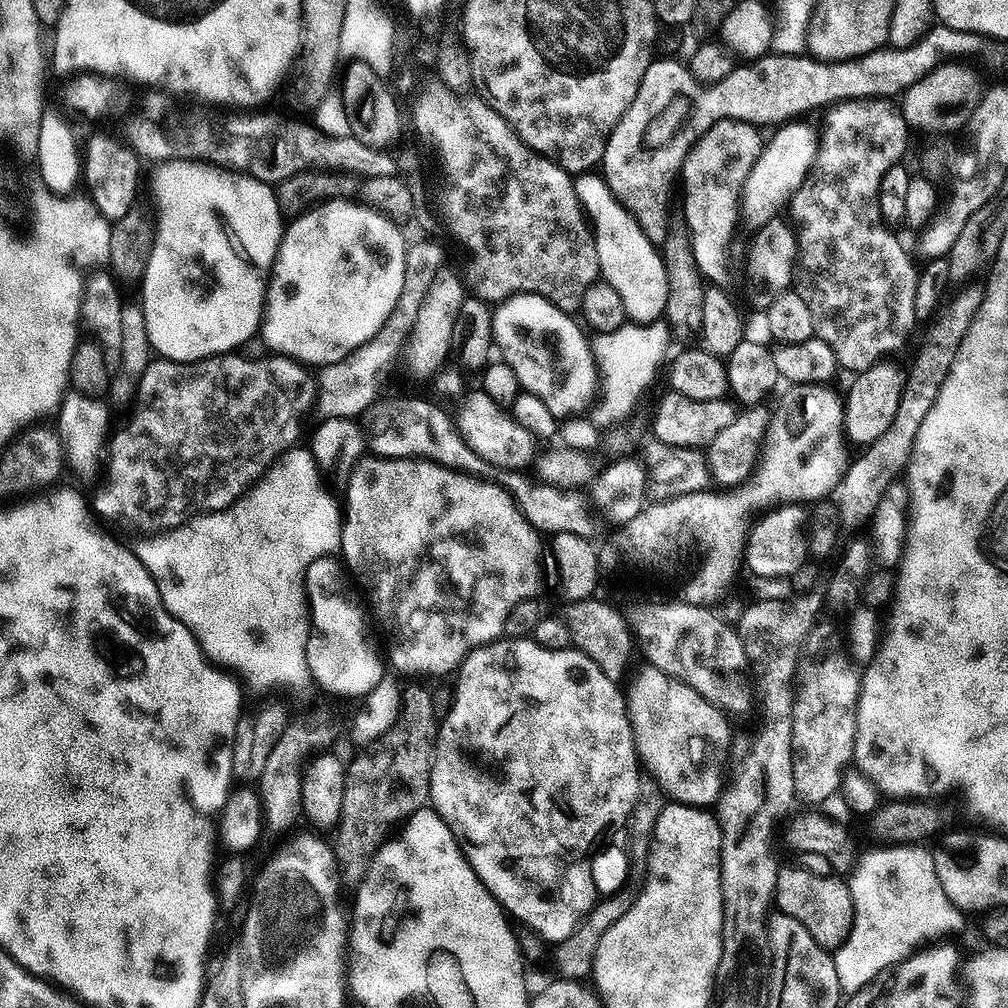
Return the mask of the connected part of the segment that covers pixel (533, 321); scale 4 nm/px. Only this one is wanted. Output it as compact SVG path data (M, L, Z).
M524 293L503 300L501 304L495 305L492 313L492 339L498 352L504 355L501 356L503 363L510 365L514 374L518 374L521 389L542 398L542 403L550 409L550 414L557 418L579 417L584 414L579 412L586 411L591 406L592 399L597 399L598 396L598 373L596 360L592 356L592 345L589 337L584 337L585 329L572 320L575 319L569 313L558 310L558 306L554 306L546 298Z

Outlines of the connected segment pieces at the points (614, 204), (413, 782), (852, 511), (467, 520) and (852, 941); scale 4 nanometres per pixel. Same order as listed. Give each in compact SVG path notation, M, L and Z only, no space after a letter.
M580 174L575 177L580 206L596 240L600 275L622 298L628 320L634 324L649 324L663 317L668 297L668 275L661 249L642 234L638 222L614 198L610 186L600 174Z
M423 683L403 685L400 712L394 723L371 744L357 751L352 761L347 761L338 823L340 837L334 841L336 866L345 885L359 886L366 870L370 870L374 854L393 835L394 829L429 803L438 712L436 716L435 698L420 684Z
M970 286L961 292L963 293L960 298L949 308L948 316L933 330L928 348L917 356L912 374L909 373L900 396L898 414L894 414L894 422L890 422L886 434L879 436L875 442L861 451L864 453L858 460L851 461L830 493L831 503L836 505L845 529L854 527L860 516L871 518L875 515L882 494L888 489L888 485L899 477L896 475L899 472L901 475L907 469L908 462L912 459L912 451L922 422L926 414L930 414L930 406L934 406L938 390L942 382L946 382L946 374L950 374L950 366L958 354L962 338L966 338L966 330L970 330L970 322L976 317L976 311L984 297L984 289L980 286Z
M369 458L369 459L370 459L370 460L364 460L364 459L361 459L361 460L360 460L360 461L359 461L359 463L360 463L360 462L361 462L361 464L360 464L360 465L358 465L358 466L357 466L357 468L356 468L356 469L354 469L354 470L353 470L353 472L352 472L352 473L350 473L350 474L349 474L349 476L348 476L348 497L346 497L346 498L345 498L345 500L342 500L342 523L341 523L341 525L340 525L340 550L339 550L339 555L340 555L340 556L341 556L341 557L342 557L342 560L343 560L343 563L344 563L344 564L345 564L345 565L346 565L346 568L347 568L347 571L348 571L348 572L349 572L349 573L350 573L350 576L351 576L351 579L352 579L352 580L353 580L353 581L355 581L355 583L356 583L356 584L357 584L357 582L358 582L358 583L360 583L360 584L361 584L361 586L362 586L362 587L364 587L364 592L365 592L365 594L366 594L366 595L368 595L368 600L367 600L367 598L366 598L366 604L367 604L367 607L368 607L368 608L369 608L369 609L370 609L370 616L371 616L371 619L372 619L372 620L373 620L373 621L374 621L374 624L375 624L375 620L374 620L374 619L376 619L376 624L377 624L377 626L378 626L378 627L380 627L380 628L381 628L381 630L382 630L382 631L384 631L384 632L385 632L385 634L386 634L386 635L388 635L388 656L387 656L387 655L386 655L386 660L387 660L387 663L388 663L388 664L389 664L389 665L391 665L391 663L392 663L392 664L393 664L393 666L394 666L394 667L396 667L396 668L397 668L397 670L398 670L398 671L400 671L400 672L401 672L401 674L402 674L402 675L404 675L404 676L408 676L408 677L404 677L404 678L424 678L424 677L420 677L420 676L444 676L444 675L446 675L446 674L447 674L447 672L449 672L449 674L452 674L452 673L455 673L455 672L456 672L456 671L457 671L457 669L459 669L459 666L460 666L460 663L461 663L461 662L462 662L462 661L463 661L463 660L465 660L465 659L466 659L466 658L467 658L467 656L469 656L469 655L470 655L470 653L471 653L471 652L472 652L472 651L473 651L473 650L475 650L475 648L481 648L481 646L482 646L482 645L484 645L484 644L491 644L491 643L492 643L492 641L494 641L494 640L499 640L499 639L501 639L501 637L503 637L503 636L504 636L504 627L505 627L505 626L506 626L506 618L507 618L507 617L508 617L508 615L509 615L509 614L510 614L510 610L514 610L514 606L518 606L518 602L522 602L522 601L523 601L523 600L526 600L526 599L529 599L529 598L532 598L532 597L535 597L535 596L536 596L536 595L537 595L537 593L536 593L536 562L537 562L537 560L538 560L538 558L539 558L539 556L540 556L540 539L542 539L542 536L541 536L541 533L540 533L540 532L538 532L538 531L537 531L537 530L535 530L535 528L533 528L533 527L532 527L532 526L531 526L531 525L529 525L529 524L528 524L528 522L527 522L527 520L526 520L526 519L525 519L525 517L523 517L523 515L522 515L522 514L521 514L521 513L520 513L520 511L519 511L519 509L518 509L518 508L517 508L517 507L516 507L516 502L515 502L515 499L513 499L513 497L512 497L512 496L511 496L511 495L509 495L509 493L508 493L508 492L507 492L507 491L505 491L505 489L504 489L504 488L503 488L503 487L501 487L501 485L500 485L500 484L499 484L499 483L498 483L498 485L496 485L496 484L486 484L486 483L485 483L485 482L484 482L484 481L482 481L482 480L476 480L476 479L480 479L480 478L477 478L477 477L476 477L476 476L475 476L475 475L472 475L472 474L465 474L465 473L463 473L463 472L457 472L457 471L452 471L452 469L450 469L450 468L445 468L445 467L444 467L444 466L443 466L443 465L441 465L441 464L437 464L437 463L433 463L433 462L432 462L432 461L430 461L430 460L428 460L428 459L421 459L421 458L415 458L415 459L402 459L402 460L391 460L391 459L379 459L379 458Z
M892 844L884 846L882 850L863 853L859 857L858 867L849 875L848 885L851 890L852 926L847 938L833 953L841 993L848 996L865 988L925 944L960 931L966 920L938 882L931 851L920 844Z

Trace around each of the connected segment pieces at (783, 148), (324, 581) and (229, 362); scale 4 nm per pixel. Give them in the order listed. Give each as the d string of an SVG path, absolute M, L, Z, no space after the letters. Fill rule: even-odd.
M785 122L775 129L772 137L767 137L766 143L761 147L760 157L754 162L750 170L747 182L744 183L742 197L742 216L745 221L752 223L753 229L761 228L770 218L781 215L789 207L792 195L802 186L802 182L808 176L808 171L814 166L816 156L820 152L821 133L812 129L804 122Z
M335 557L315 559L305 570L304 592L309 611L306 662L309 677L326 691L336 696L364 698L385 677L386 666L368 640L367 611L350 586L345 567Z
M225 354L199 360L197 364L175 364L172 360L153 359L138 379L131 405L132 417L123 425L124 436L136 436L136 440L132 440L132 444L124 440L124 448L132 448L132 452L136 452L136 456L144 456L144 460L160 460L160 456L176 452L180 456L186 454L188 460L198 460L200 464L202 460L218 462L220 472L214 478L222 482L210 486L208 504L214 506L214 512L221 512L263 478L280 457L301 443L304 415L318 404L318 380L308 372L311 371L300 361L289 360L279 354L258 361L251 361L241 354ZM188 438L198 440L194 446L184 446Z

